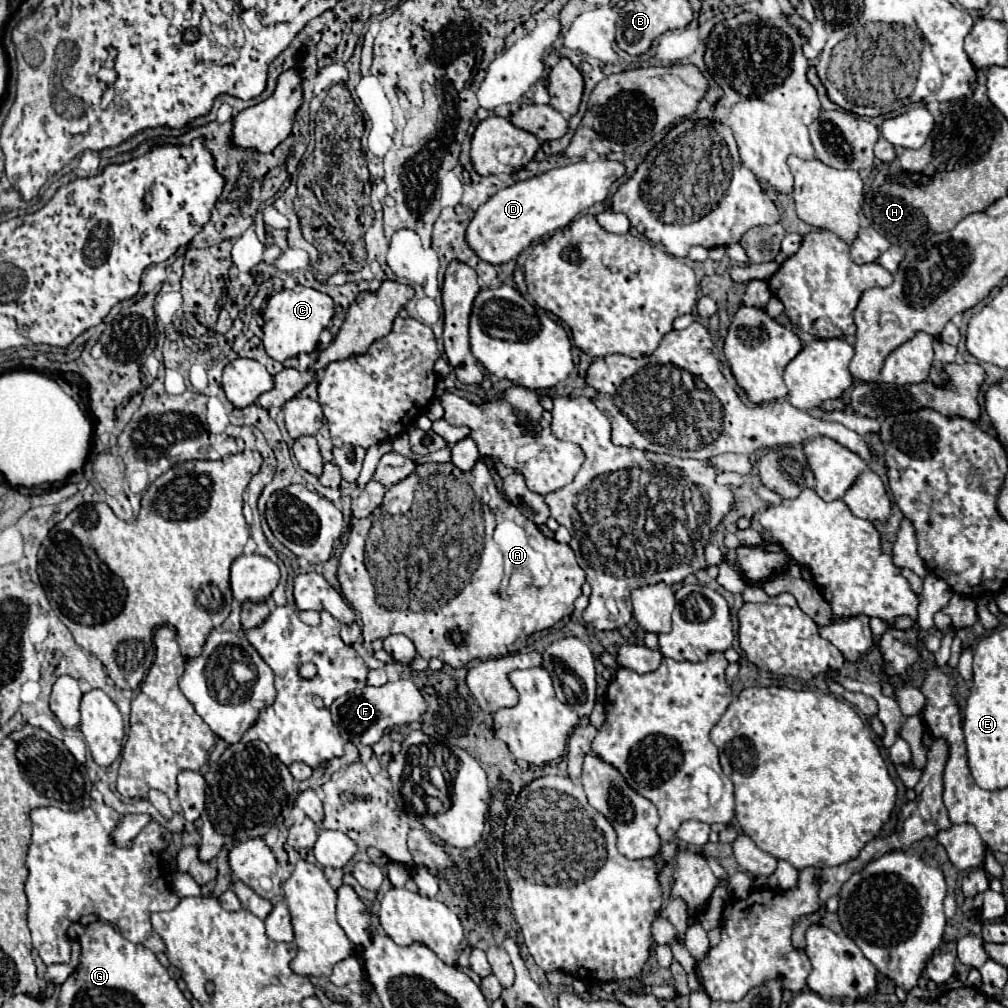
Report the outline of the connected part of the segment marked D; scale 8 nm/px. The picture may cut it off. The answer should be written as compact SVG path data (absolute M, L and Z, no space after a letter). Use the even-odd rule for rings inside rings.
M582 159L578 163L546 171L528 181L514 183L480 205L466 229L466 243L482 261L492 265L515 260L530 244L553 234L556 229L566 227L576 215L594 203L604 201L610 185L622 177L624 171L626 169L620 161L596 159L588 163Z

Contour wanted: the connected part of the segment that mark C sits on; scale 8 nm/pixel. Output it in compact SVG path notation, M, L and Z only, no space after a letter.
M296 285L294 289L282 289L280 293L272 295L266 301L266 309L262 311L264 319L262 343L266 347L266 353L276 361L286 361L290 357L296 357L298 353L312 353L318 345L322 329L330 325L332 315L334 303L330 295L304 285Z

